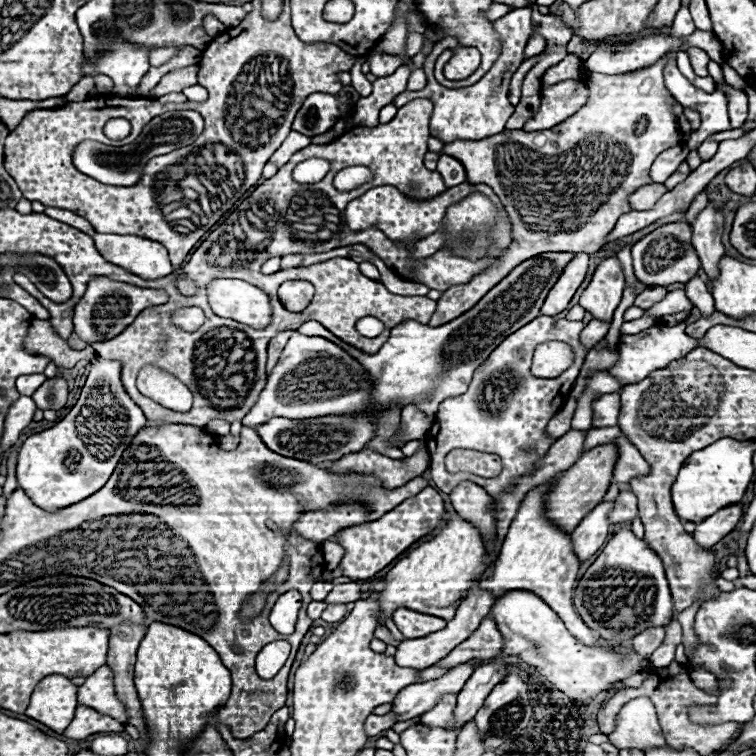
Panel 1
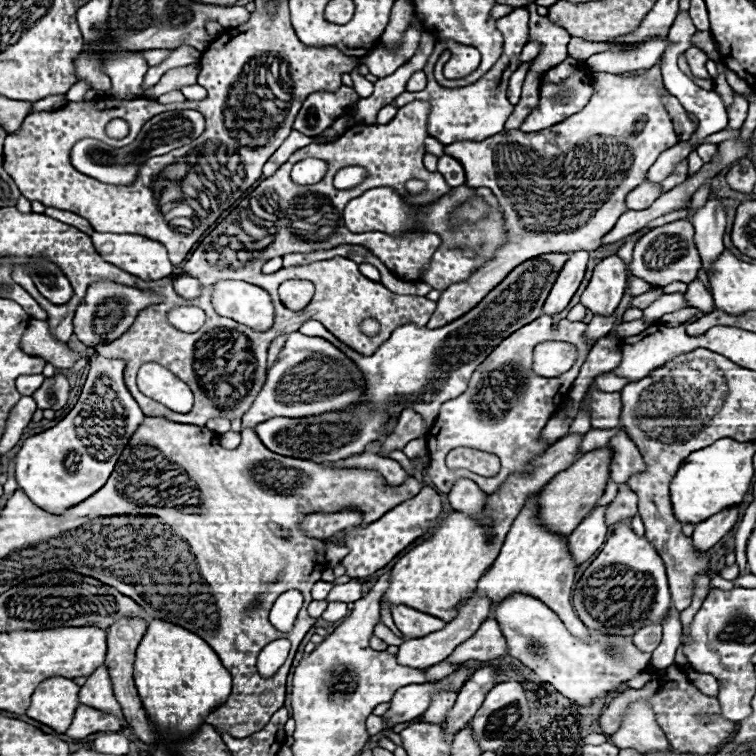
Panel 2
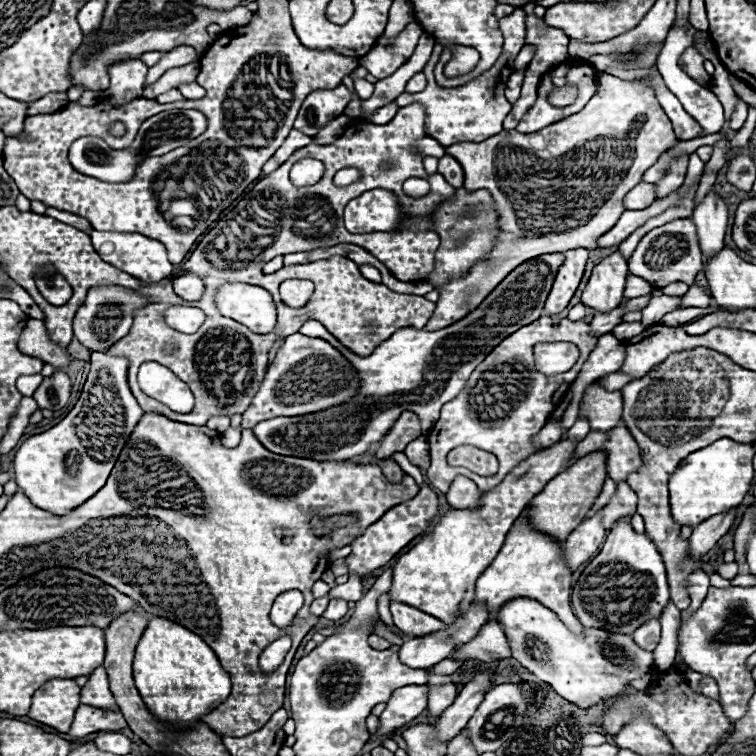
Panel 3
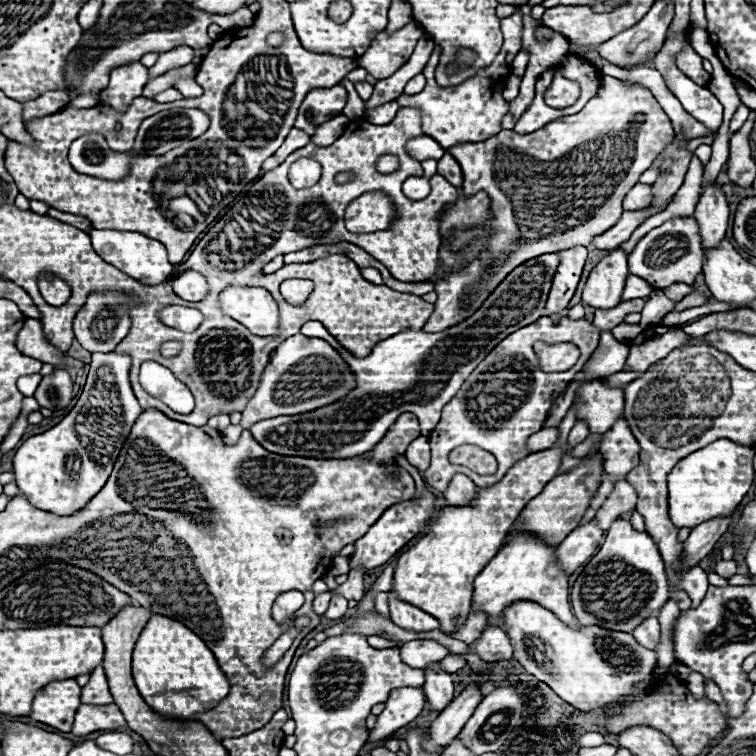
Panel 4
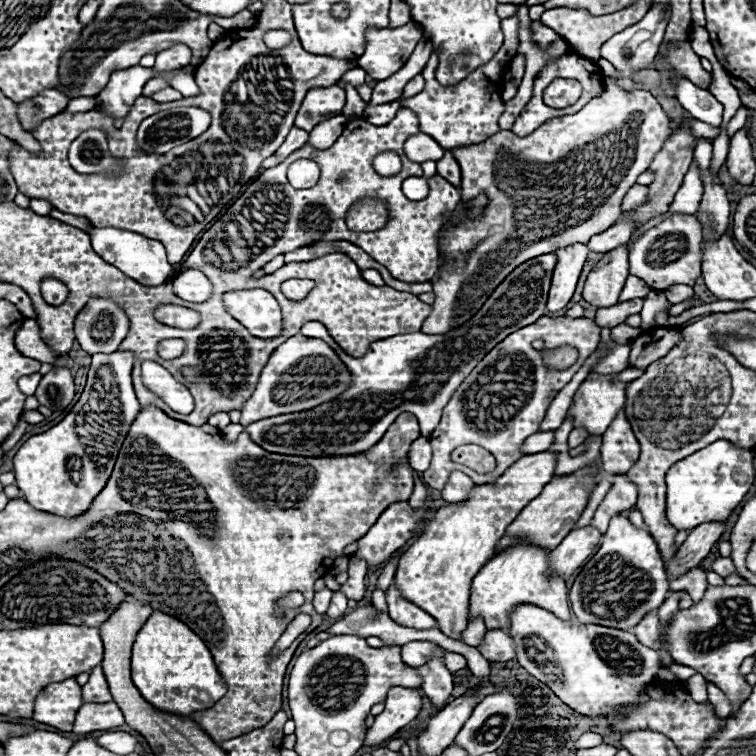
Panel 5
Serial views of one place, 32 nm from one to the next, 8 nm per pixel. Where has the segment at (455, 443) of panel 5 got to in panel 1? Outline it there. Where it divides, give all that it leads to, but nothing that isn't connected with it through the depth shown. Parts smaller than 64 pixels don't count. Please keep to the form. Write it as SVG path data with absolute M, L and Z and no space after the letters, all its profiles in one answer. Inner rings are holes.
M538 316L530 324L522 326L518 332L510 334L492 354L490 358L476 368L470 388L454 398L446 398L440 404L436 414L436 422L426 434L426 448L430 452L430 480L434 480L440 492L450 494L460 482L474 482L482 486L490 496L502 496L510 486L514 486L516 478L530 476L536 472L538 460L546 456L554 438L548 436L546 426L548 422L562 410L578 372L584 364L584 348L580 346L580 332L584 324L572 322L566 318L552 318L552 316ZM542 342L566 342L574 348L574 362L568 370L564 370L558 378L534 378L530 374L532 352ZM468 448L488 454L498 454L502 458L504 470L496 478L480 478L468 472L450 474L444 468L444 456L450 450Z

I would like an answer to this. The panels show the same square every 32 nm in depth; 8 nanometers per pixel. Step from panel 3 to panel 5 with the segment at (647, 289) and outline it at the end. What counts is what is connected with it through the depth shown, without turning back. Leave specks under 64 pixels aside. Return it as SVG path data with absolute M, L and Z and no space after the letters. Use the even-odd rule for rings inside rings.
M628 276L626 284L624 284L624 290L620 294L620 302L628 302L628 300L634 300L634 298L644 298L648 292L650 292L650 288L646 286L644 280L640 280L636 276Z

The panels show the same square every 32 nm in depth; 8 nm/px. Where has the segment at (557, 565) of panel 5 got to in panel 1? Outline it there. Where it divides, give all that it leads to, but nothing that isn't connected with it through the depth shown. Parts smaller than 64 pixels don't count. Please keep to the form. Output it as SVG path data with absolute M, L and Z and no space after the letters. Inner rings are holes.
M614 500L600 502L594 510L586 514L586 518L582 518L582 522L572 532L574 552L580 560L588 560L604 546L608 538L608 528L610 528L610 522L608 522L610 508L614 508Z

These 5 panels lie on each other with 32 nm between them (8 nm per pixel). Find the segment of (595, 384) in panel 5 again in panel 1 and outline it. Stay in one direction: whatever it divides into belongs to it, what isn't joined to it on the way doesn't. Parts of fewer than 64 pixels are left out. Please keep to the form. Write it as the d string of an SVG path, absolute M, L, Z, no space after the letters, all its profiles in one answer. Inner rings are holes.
M604 394L604 396L596 398L592 408L594 408L592 424L596 428L616 426L618 424L618 410L620 410L620 394Z

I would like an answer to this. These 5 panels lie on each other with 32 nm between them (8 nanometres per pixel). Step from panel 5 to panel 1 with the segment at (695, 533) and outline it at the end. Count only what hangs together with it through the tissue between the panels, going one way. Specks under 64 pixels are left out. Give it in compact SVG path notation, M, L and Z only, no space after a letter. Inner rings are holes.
M742 502L730 504L730 508L722 508L716 514L702 520L696 526L694 538L700 546L710 548L716 542L720 542L726 534L730 534L736 528L736 524L740 522L740 518L742 518Z

